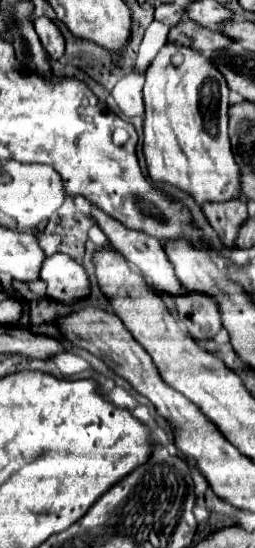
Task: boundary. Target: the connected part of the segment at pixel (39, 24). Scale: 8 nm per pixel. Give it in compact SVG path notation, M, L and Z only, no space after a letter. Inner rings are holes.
M42 16L42 18L34 20L34 28L40 36L44 50L50 54L50 58L60 60L64 56L64 38L62 38L60 30L54 26L54 22L48 20L46 16Z

